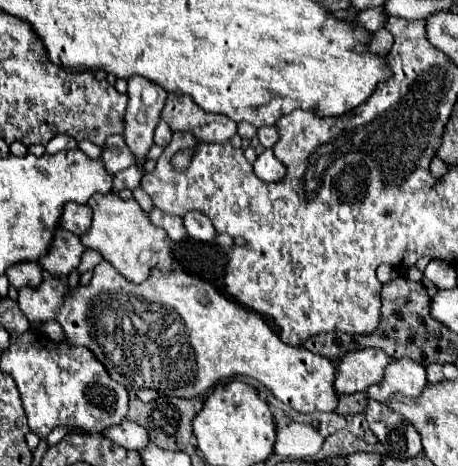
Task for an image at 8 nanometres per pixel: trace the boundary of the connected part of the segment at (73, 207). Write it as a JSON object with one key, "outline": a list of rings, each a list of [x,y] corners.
{"outline":[[[68,203],[64,207],[64,215],[62,215],[60,225],[80,237],[80,235],[84,235],[88,231],[88,225],[92,225],[92,209],[88,205]]]}

